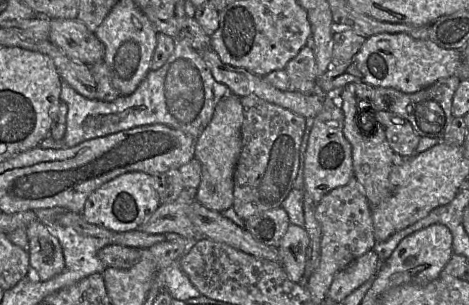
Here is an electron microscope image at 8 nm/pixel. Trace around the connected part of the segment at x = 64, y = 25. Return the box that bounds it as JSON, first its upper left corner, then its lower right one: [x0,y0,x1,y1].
[49,19,104,65]

